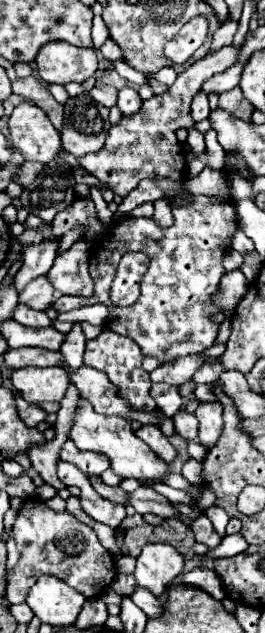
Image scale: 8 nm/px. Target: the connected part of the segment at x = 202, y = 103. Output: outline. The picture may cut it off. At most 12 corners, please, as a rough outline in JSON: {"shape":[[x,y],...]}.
{"shape":[[204,92],[192,98],[192,118],[202,122],[208,116],[208,98]]}

